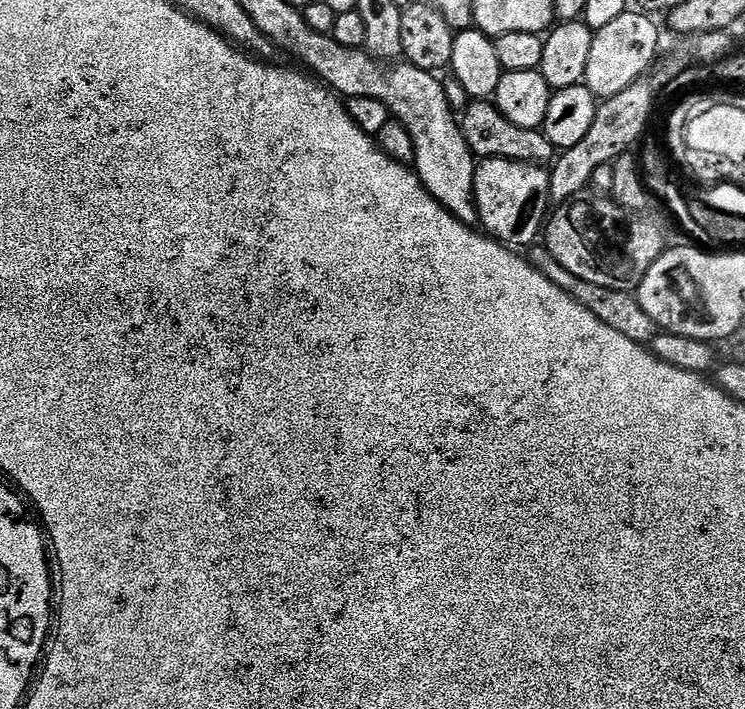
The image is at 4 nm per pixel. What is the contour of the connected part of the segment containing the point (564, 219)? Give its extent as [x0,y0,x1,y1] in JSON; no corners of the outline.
[542,196,666,292]

